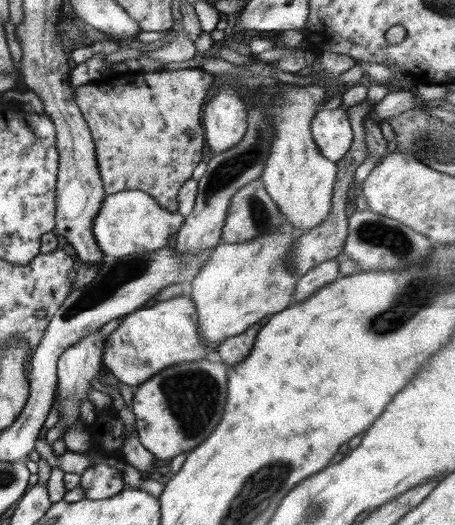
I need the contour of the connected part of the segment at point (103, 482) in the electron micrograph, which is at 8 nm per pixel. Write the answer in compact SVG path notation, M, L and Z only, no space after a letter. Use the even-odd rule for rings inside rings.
M108 464L88 466L80 476L79 487L84 491L86 499L98 501L120 493L125 485L121 473Z

